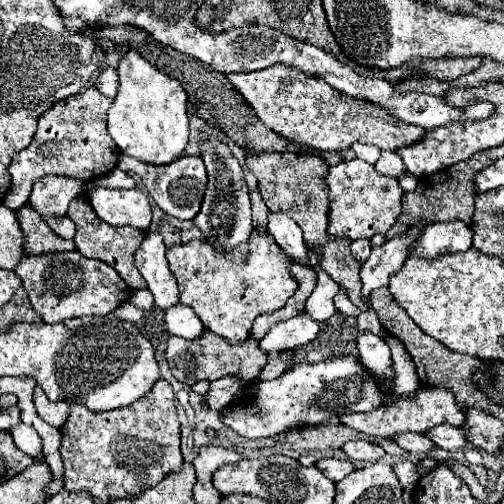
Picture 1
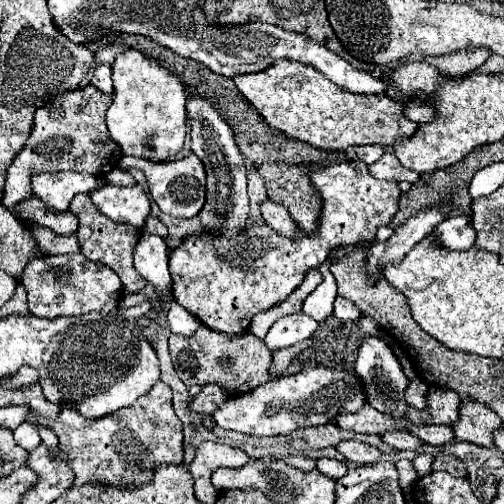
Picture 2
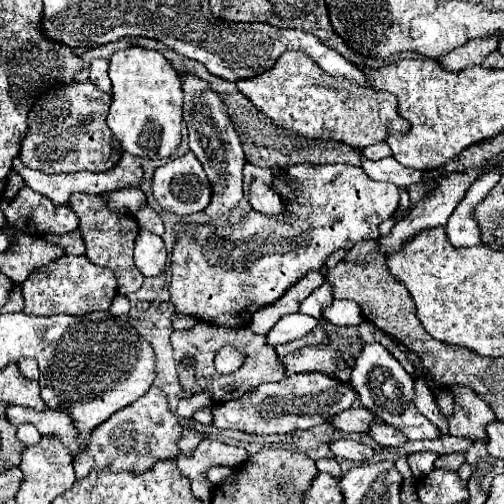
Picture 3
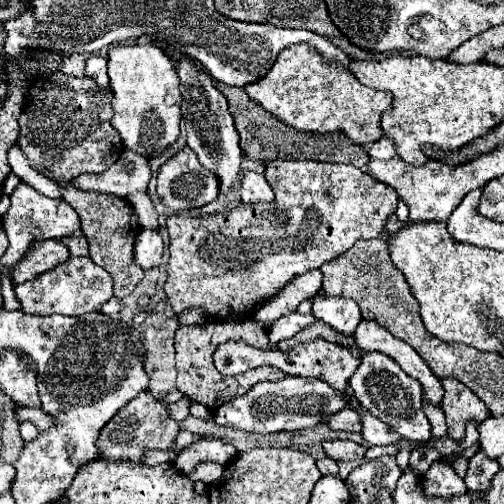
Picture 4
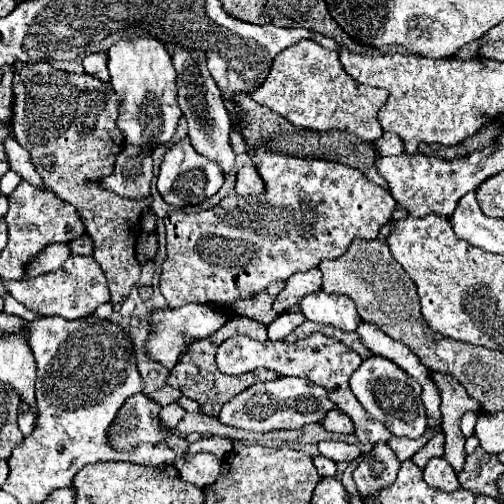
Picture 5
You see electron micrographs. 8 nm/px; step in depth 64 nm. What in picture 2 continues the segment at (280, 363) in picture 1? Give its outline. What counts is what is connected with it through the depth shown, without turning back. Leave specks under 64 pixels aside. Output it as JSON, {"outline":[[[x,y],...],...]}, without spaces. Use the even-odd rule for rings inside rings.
{"outline":[[[312,338],[304,340],[304,344],[292,344],[292,348],[276,350],[276,352],[274,352],[274,368],[272,368],[272,370],[276,370],[276,378],[278,378],[278,376],[282,376],[282,372],[290,366],[292,356],[298,356],[302,350],[310,348],[310,344],[312,344]]]}

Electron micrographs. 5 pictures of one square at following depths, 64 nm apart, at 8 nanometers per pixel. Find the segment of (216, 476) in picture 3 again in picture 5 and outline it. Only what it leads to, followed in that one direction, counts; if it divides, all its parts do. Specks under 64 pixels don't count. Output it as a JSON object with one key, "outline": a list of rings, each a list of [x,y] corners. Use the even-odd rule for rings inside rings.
{"outline":[[[200,452],[192,458],[178,456],[172,464],[176,466],[180,480],[190,482],[198,488],[204,488],[216,480],[220,466],[222,466],[222,460],[218,460],[216,456],[212,456],[208,452]]]}

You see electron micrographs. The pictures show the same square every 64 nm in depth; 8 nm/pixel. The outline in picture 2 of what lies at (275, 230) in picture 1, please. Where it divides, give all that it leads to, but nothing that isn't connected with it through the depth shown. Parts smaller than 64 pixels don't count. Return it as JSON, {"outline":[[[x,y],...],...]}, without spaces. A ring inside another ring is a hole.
{"outline":[[[266,198],[266,200],[260,204],[260,212],[262,212],[262,218],[264,218],[276,232],[280,232],[282,236],[296,238],[296,222],[290,218],[288,210],[286,210],[282,204],[276,204],[276,202],[272,202],[270,198]]]}

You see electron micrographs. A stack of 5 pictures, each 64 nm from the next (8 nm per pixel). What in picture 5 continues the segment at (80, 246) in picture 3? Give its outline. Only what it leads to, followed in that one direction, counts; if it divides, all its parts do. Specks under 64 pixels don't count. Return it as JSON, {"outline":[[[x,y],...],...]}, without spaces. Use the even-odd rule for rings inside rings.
{"outline":[[[82,234],[80,238],[70,242],[70,250],[72,250],[72,254],[92,254],[94,252],[92,238],[88,234]]]}

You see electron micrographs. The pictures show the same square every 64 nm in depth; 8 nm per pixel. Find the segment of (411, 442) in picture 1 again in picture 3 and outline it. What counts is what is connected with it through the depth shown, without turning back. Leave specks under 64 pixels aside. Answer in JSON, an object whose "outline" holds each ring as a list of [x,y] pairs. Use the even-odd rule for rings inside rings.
{"outline":[[[380,420],[372,422],[372,428],[368,430],[368,436],[380,446],[400,446],[400,444],[408,442],[408,438],[404,434],[400,434],[396,428],[392,428],[392,426],[388,426]]]}

